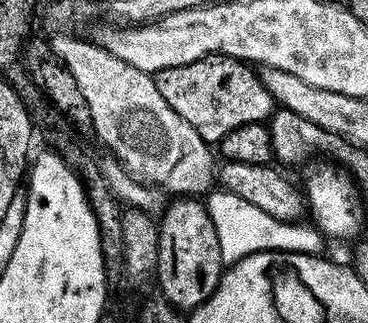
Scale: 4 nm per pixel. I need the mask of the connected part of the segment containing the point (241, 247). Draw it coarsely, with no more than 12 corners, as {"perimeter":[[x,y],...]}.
{"perimeter":[[229,191],[206,206],[231,265],[259,251],[318,255],[315,226],[283,223]]}

